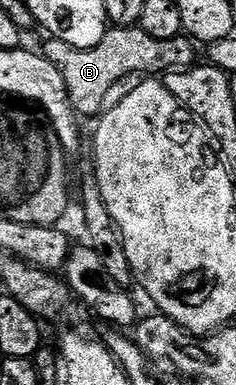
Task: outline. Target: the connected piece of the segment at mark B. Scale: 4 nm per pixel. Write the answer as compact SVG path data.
M139 26L107 27L104 38L91 48L68 46L63 40L47 39L47 44L40 48L41 55L46 57L56 70L60 70L60 78L64 78L64 86L68 90L68 98L79 117L101 117L111 103L110 95L121 80L129 76L134 78L158 78L167 72L192 68L196 63L194 57L195 41L185 35L174 38L152 38Z

